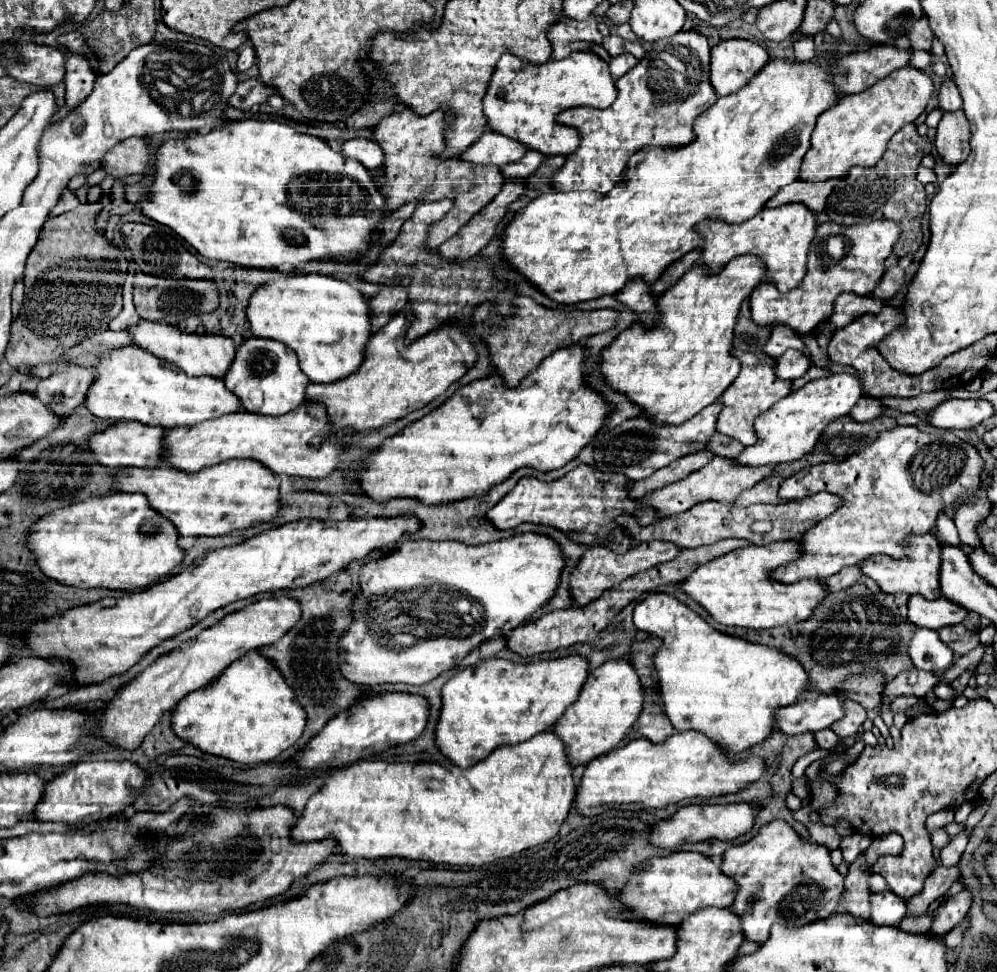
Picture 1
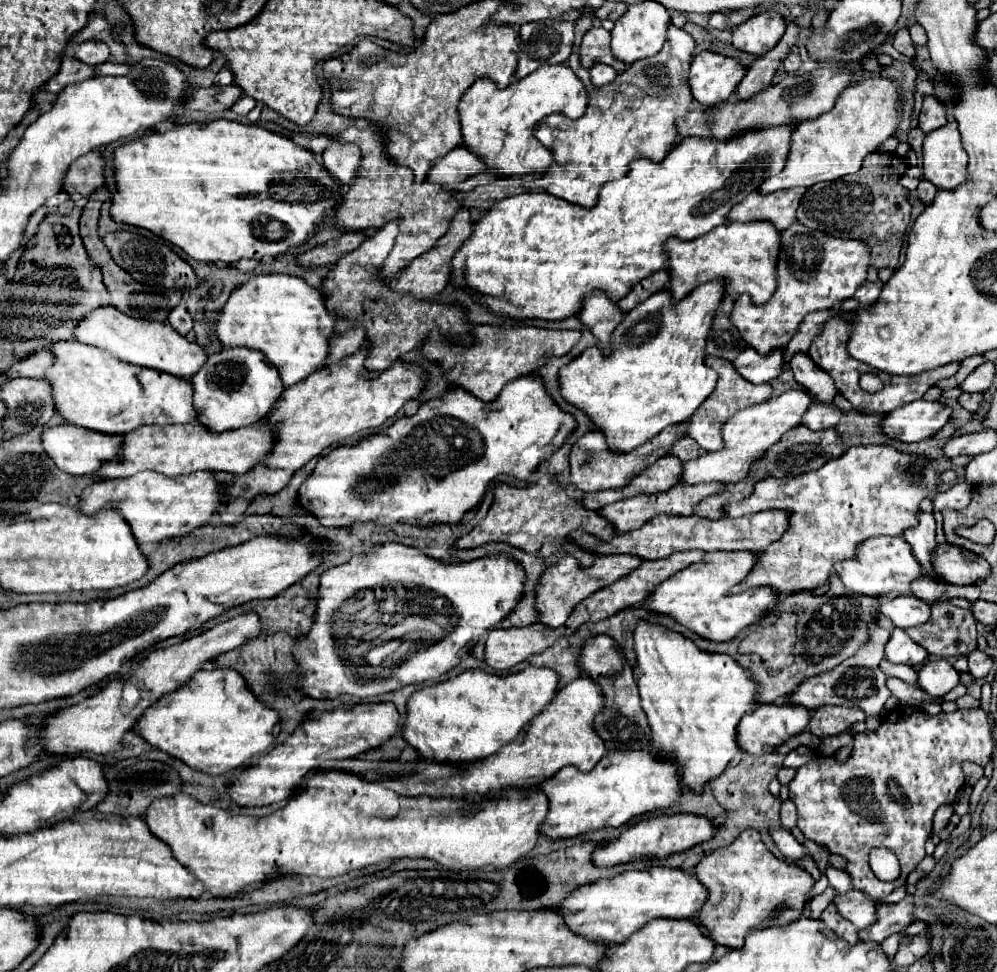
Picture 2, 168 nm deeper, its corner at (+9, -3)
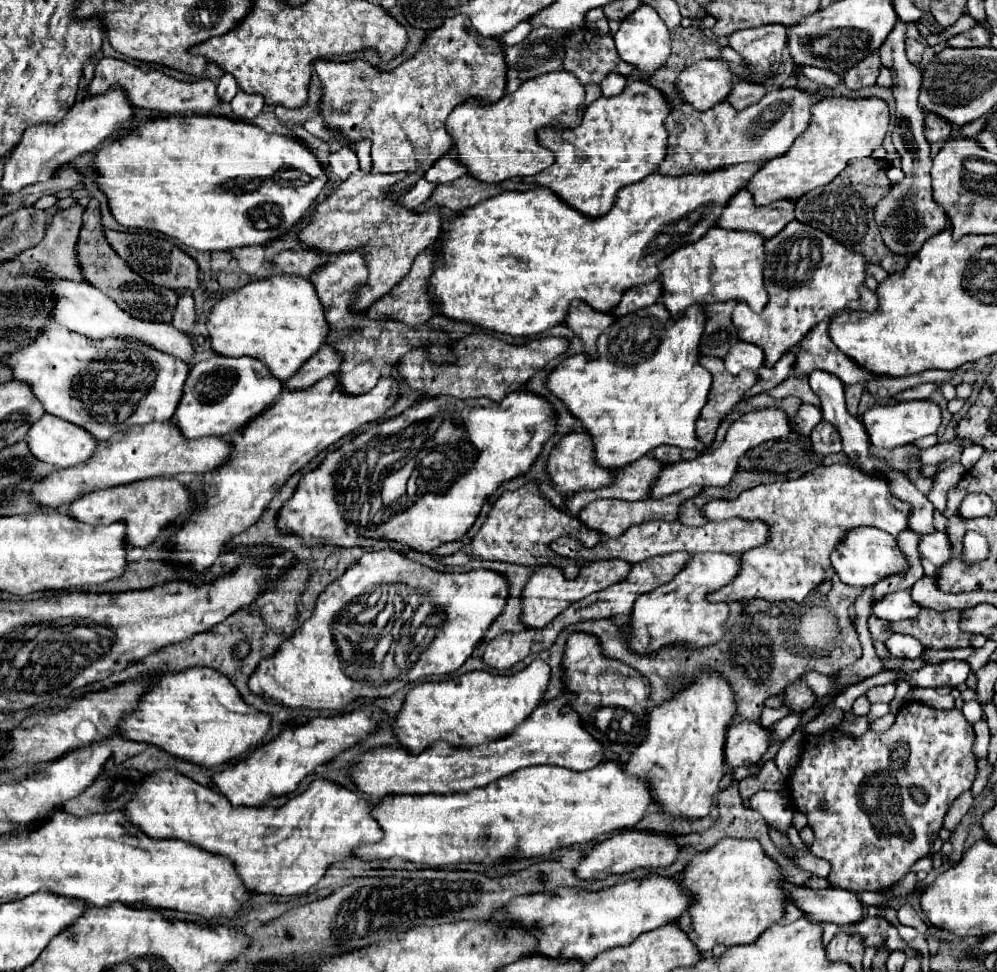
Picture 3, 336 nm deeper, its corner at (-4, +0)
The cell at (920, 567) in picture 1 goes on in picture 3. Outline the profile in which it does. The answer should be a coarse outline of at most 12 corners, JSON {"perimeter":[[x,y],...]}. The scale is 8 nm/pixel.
{"perimeter":[[853,529],[833,553],[843,583],[873,587],[909,571],[897,539]]}

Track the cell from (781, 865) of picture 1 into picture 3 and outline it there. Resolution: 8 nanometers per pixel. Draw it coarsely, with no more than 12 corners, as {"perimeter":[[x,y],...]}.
{"perimeter":[[759,841],[689,861],[676,922],[701,953],[785,919],[785,869]]}

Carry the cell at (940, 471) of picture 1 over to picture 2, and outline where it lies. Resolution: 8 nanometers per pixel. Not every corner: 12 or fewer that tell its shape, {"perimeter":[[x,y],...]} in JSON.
{"perimeter":[[854,446],[766,478],[728,518],[786,510],[740,588],[822,586],[872,536],[900,536],[936,464]]}

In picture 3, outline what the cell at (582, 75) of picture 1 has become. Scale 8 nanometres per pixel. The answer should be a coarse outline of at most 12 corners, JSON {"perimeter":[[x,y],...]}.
{"perimeter":[[573,73],[525,81],[495,103],[469,97],[447,123],[485,183],[537,175],[545,125],[577,127]]}

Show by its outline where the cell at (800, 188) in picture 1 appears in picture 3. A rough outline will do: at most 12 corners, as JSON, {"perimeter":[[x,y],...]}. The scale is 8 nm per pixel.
{"perimeter":[[737,193],[717,225],[769,239],[795,219],[795,201],[755,205]]}

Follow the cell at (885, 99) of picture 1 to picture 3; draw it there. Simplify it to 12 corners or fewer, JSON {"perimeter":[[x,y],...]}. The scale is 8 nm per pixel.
{"perimeter":[[825,97],[785,155],[757,171],[757,205],[799,199],[883,143],[879,97]]}

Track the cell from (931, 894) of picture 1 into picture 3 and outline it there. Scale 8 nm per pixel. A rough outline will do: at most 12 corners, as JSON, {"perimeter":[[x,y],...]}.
{"perimeter":[[865,917],[849,927],[865,937],[865,947],[881,947],[893,925],[883,917]]}

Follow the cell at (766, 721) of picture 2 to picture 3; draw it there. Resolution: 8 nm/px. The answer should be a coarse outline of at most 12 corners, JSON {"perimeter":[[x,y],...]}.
{"perimeter":[[735,719],[725,761],[755,765],[773,743],[771,729]]}

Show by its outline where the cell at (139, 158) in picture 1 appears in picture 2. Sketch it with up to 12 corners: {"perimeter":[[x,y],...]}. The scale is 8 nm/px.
{"perimeter":[[98,152],[74,160],[62,190],[90,196],[104,184]]}

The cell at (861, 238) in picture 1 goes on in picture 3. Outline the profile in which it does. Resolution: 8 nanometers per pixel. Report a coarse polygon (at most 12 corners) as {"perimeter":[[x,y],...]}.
{"perimeter":[[799,221],[767,239],[769,303],[739,301],[775,365],[859,299],[867,259]]}

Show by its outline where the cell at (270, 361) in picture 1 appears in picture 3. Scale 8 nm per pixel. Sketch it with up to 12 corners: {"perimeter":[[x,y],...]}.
{"perimeter":[[255,357],[191,367],[173,423],[227,437],[261,415],[283,381]]}

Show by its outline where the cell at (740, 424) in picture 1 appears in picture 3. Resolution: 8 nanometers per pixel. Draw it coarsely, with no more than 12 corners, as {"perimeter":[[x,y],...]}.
{"perimeter":[[719,357],[699,361],[713,373],[713,389],[697,419],[701,443],[713,445],[719,421],[759,381],[731,375]]}

